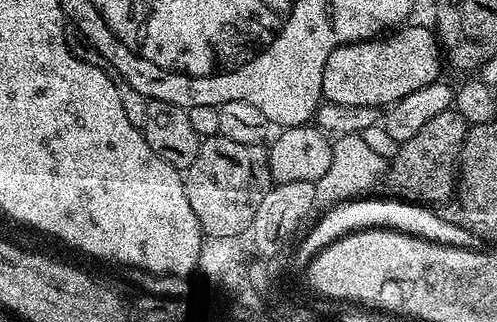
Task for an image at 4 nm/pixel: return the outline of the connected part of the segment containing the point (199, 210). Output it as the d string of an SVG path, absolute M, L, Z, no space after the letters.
M224 136L203 137L198 146L198 158L183 169L186 198L198 218L198 226L205 237L228 242L249 231L254 213L262 198L272 189L273 178L268 165L268 148L263 143L243 144Z

